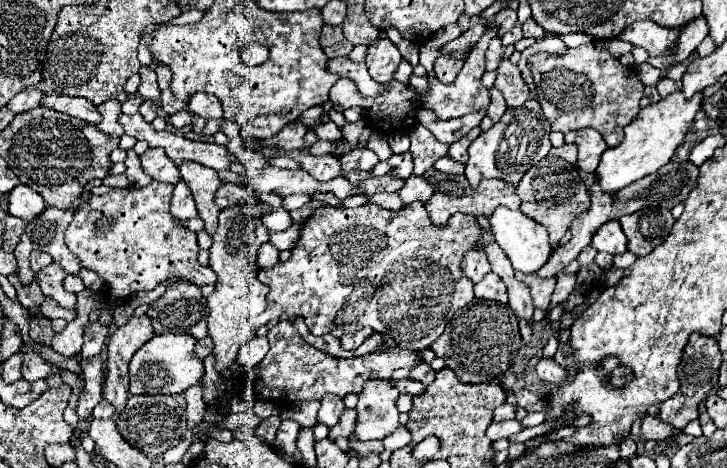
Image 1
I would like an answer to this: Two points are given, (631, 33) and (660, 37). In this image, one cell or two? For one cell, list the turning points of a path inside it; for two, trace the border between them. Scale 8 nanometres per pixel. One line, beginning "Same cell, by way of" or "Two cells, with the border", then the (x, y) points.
Same cell, by way of (646, 40)

